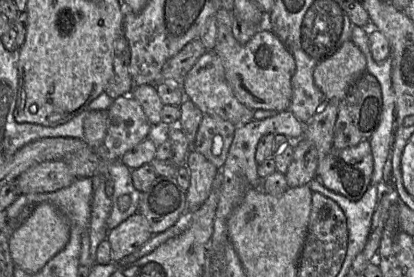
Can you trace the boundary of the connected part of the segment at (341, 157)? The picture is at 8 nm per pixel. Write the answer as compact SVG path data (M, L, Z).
M365 140L345 149L332 147L319 161L316 179L327 189L358 201L370 186L373 169L370 141Z

